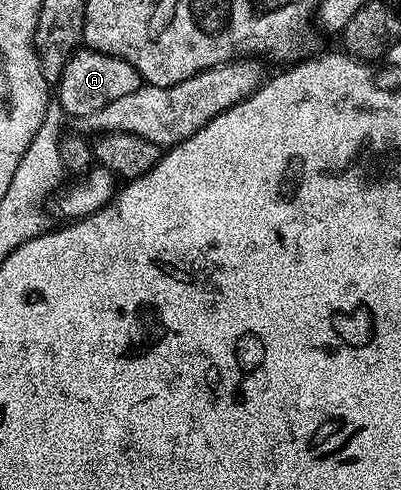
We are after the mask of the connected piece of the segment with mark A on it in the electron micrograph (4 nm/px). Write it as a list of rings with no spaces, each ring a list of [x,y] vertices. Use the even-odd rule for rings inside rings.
[[[82,48],[70,57],[64,72],[57,80],[56,102],[63,115],[70,117],[71,114],[75,120],[81,120],[104,108],[104,104],[112,104],[112,100],[121,100],[124,96],[136,92],[143,84],[138,69],[128,64],[128,60],[99,50]]]

